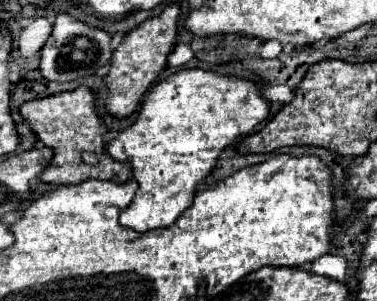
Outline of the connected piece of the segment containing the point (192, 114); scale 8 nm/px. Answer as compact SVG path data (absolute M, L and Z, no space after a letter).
M180 69L178 73L154 85L142 101L138 119L106 143L110 157L120 163L128 161L132 177L138 181L138 191L134 199L130 201L126 211L120 213L120 225L138 233L158 227L170 227L176 217L192 205L196 185L210 175L220 153L238 137L252 133L254 127L268 117L268 113L268 101L262 97L262 89L258 85L204 69Z

